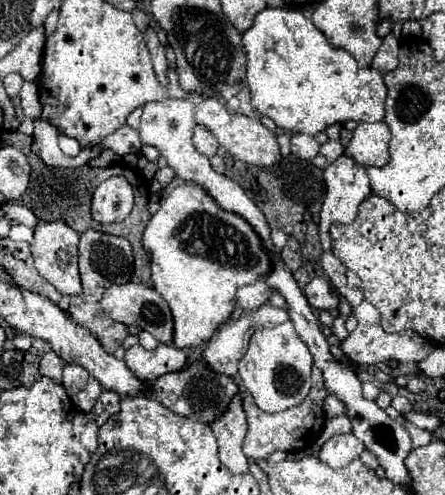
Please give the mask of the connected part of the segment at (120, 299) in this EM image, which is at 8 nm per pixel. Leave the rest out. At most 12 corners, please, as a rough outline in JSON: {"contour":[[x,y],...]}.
{"contour":[[114,284],[102,310],[172,344],[166,300],[144,284]]}

